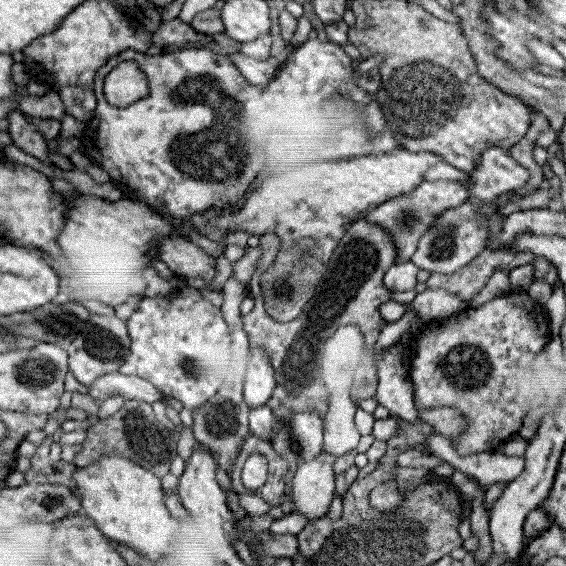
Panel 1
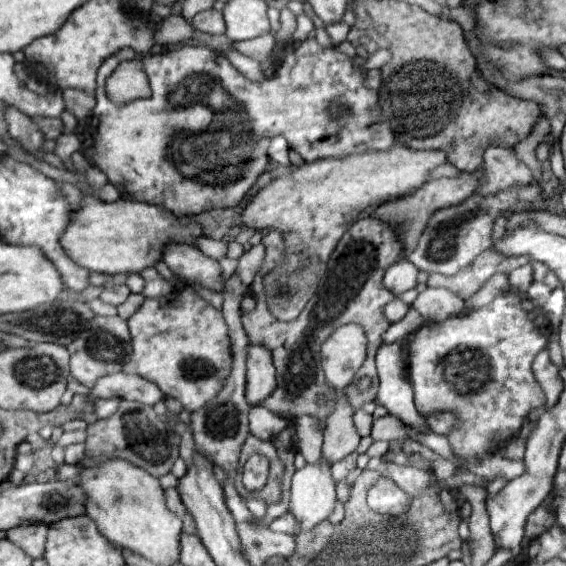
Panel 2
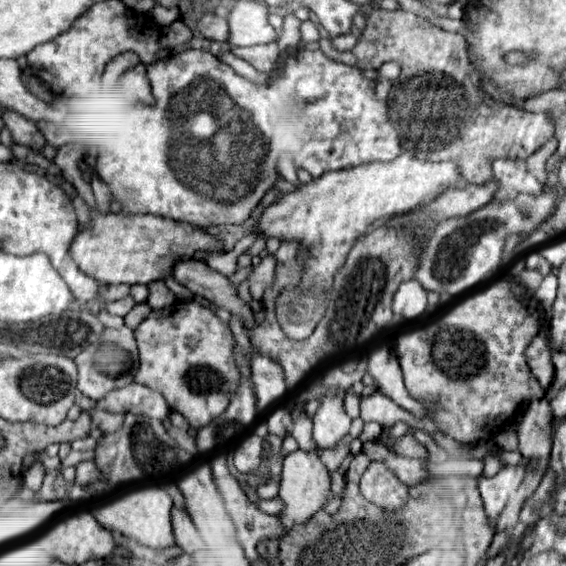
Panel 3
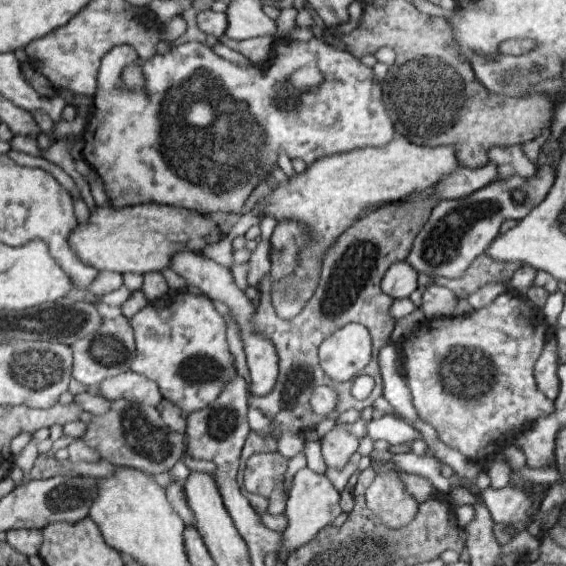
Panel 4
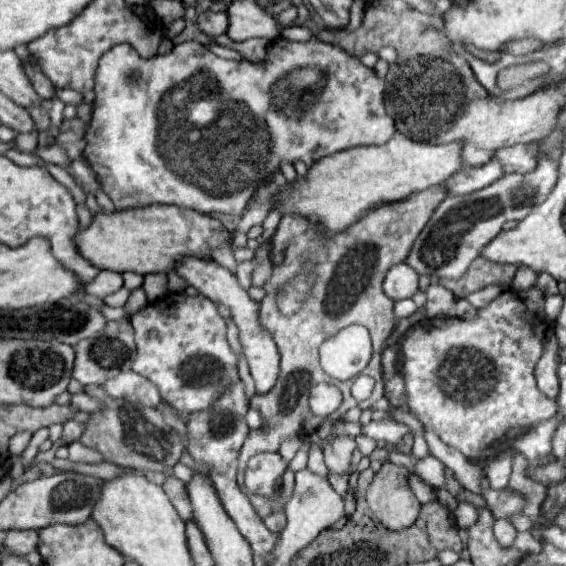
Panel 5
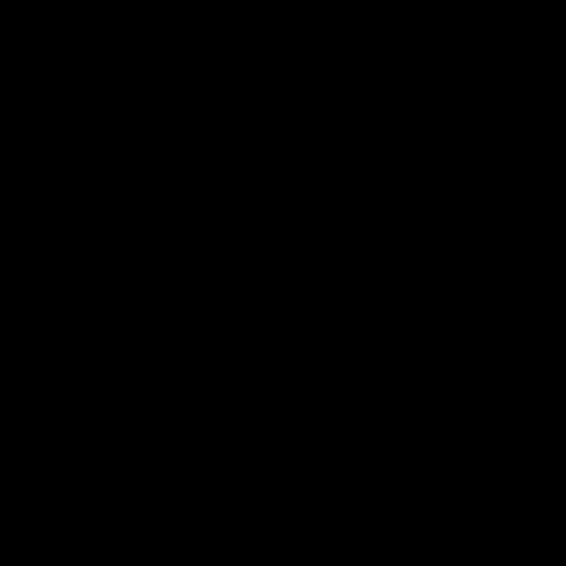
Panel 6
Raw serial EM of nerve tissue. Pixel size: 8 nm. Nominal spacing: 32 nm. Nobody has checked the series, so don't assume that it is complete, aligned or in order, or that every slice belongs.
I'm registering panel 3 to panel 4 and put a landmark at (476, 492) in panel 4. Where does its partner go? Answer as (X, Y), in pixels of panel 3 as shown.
(470, 479)

